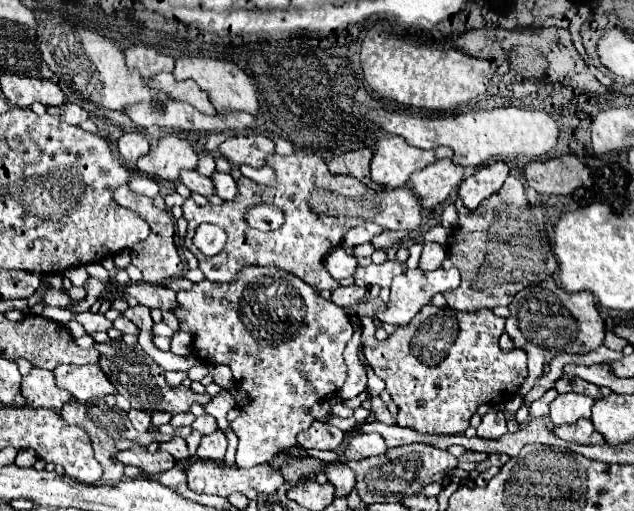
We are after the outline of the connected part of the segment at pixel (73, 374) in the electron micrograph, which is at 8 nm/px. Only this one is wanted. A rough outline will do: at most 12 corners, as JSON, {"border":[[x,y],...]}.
{"border":[[61,364],[57,386],[79,402],[115,396],[97,364]]}

